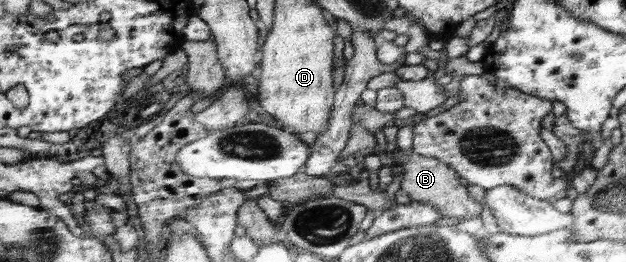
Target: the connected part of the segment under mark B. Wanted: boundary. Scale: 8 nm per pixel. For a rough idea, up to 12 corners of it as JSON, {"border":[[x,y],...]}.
{"border":[[399,149],[400,189],[444,217],[480,217],[458,173],[440,159]]}

